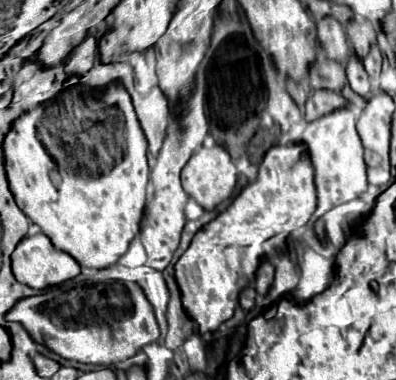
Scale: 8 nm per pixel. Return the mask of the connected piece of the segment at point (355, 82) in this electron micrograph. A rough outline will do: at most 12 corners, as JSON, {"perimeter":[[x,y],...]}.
{"perimeter":[[351,54],[347,80],[363,98],[371,92],[363,64]]}

